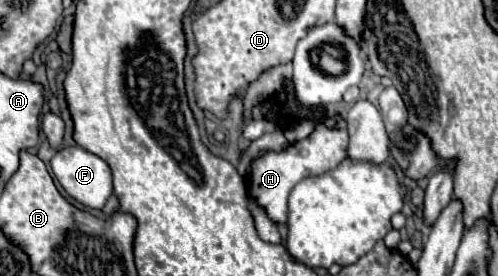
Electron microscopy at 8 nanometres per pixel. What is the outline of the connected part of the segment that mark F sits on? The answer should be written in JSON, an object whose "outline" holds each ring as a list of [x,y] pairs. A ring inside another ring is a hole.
{"outline":[[[78,145],[58,151],[50,165],[52,165],[52,173],[56,175],[56,179],[64,187],[64,191],[68,195],[72,195],[87,209],[102,209],[104,203],[108,201],[108,197],[112,195],[112,173],[110,173],[108,163],[102,161],[100,157],[80,149]]]}

